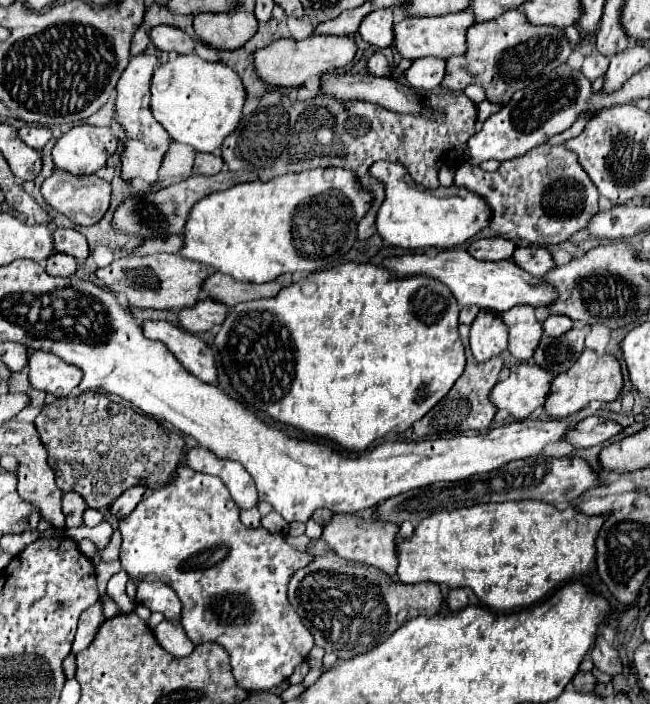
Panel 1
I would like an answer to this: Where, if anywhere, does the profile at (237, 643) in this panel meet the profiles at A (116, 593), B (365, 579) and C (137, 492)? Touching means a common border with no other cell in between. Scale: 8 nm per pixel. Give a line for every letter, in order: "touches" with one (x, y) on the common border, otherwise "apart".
A: touches (127, 573)
B: touches (290, 601)
C: touches (135, 506)

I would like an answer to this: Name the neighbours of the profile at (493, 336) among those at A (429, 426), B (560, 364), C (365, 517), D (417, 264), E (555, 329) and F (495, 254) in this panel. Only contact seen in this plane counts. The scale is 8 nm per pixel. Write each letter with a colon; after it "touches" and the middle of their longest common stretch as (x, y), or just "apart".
A: touches (473, 354)
B: apart
C: apart
D: touches (491, 311)
E: apart
F: apart

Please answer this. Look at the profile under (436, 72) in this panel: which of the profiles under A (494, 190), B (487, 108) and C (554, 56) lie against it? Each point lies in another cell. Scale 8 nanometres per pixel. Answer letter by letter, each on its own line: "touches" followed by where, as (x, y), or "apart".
A: apart
B: apart
C: touches (445, 72)

